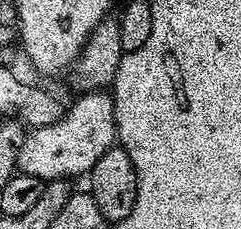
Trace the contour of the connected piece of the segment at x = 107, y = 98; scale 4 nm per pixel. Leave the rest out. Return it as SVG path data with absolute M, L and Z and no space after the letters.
M87 91L68 104L62 121L49 123L24 136L17 147L17 169L40 181L62 181L90 174L92 167L113 148L117 141L115 131L115 99L107 91Z

